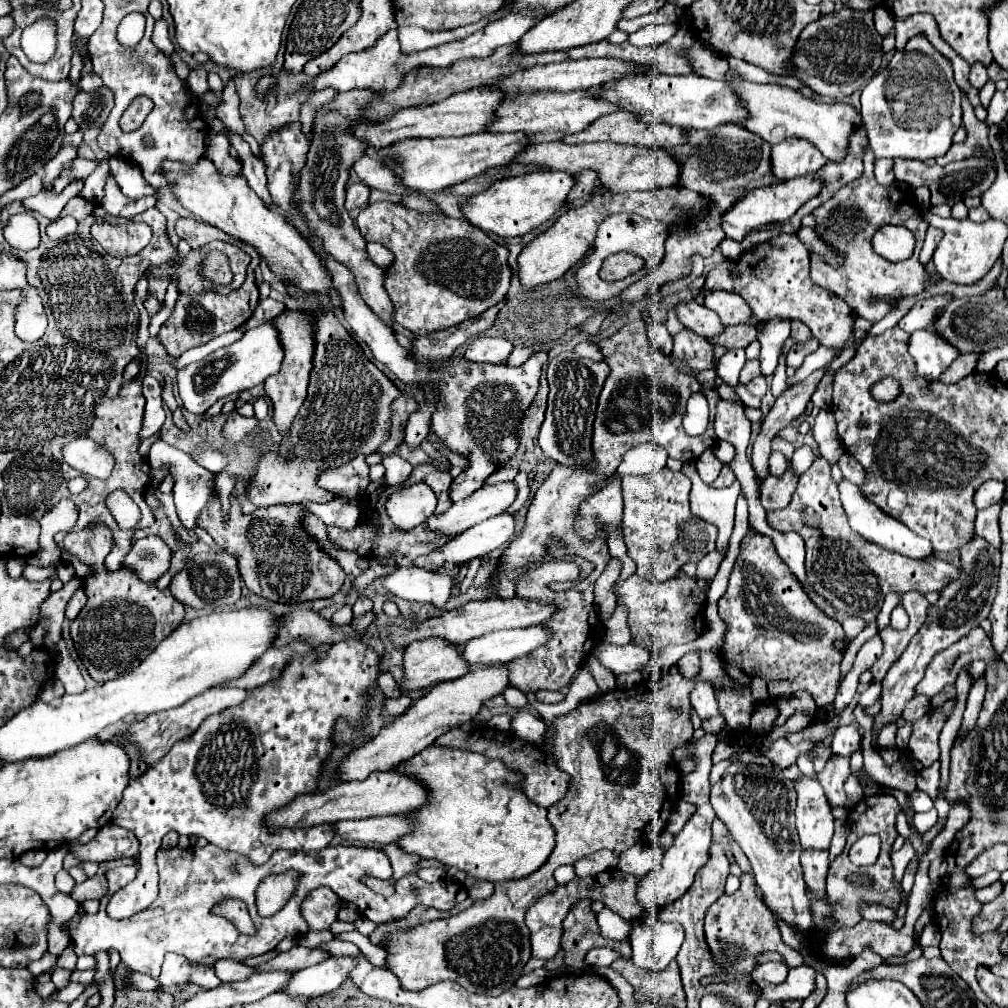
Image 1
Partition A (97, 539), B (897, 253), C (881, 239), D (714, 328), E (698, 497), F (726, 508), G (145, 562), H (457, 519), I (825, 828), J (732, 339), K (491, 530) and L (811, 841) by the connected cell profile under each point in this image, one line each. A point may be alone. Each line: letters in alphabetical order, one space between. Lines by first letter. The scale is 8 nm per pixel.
A
B C
D
E F
G
H
I L
J
K

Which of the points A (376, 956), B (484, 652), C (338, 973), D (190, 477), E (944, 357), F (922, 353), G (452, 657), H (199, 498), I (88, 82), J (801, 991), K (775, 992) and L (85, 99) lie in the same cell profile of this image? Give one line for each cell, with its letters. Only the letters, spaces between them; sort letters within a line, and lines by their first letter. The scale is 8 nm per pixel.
A
B
C
D H
E F
G
I
J K
L

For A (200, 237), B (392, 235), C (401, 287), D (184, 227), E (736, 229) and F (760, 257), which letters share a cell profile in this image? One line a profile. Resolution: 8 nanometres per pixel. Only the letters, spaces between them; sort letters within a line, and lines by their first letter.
A D
B C
E
F

